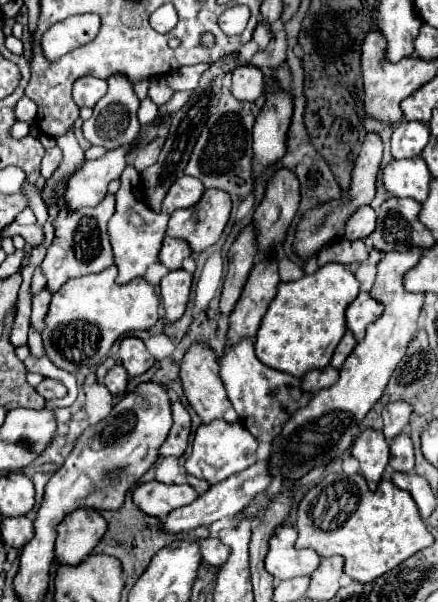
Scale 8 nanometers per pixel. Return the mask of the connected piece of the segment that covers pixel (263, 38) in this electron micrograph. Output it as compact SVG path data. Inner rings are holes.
M259 22L253 33L253 39L256 41L259 51L266 48L270 42L271 35L270 26Z

